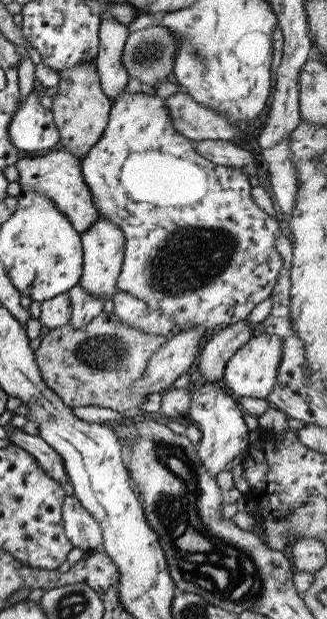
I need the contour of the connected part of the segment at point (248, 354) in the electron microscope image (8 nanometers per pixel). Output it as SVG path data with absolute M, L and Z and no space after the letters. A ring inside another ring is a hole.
M256 333L227 363L221 379L224 388L237 400L242 397L266 399L277 381L283 344L284 339L275 334Z

